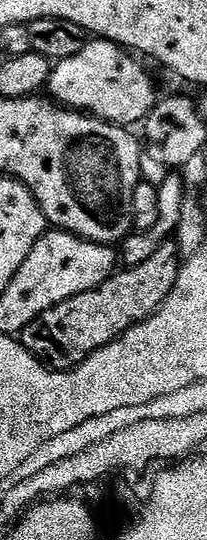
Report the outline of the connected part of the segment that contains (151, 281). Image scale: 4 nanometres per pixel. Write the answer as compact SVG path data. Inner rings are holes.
M175 242L162 244L150 261L113 274L101 287L62 301L26 325L18 336L23 350L53 371L70 371L80 366L95 351L101 351L131 327L144 323L163 305L166 297L170 297L170 289L174 289L181 262Z

